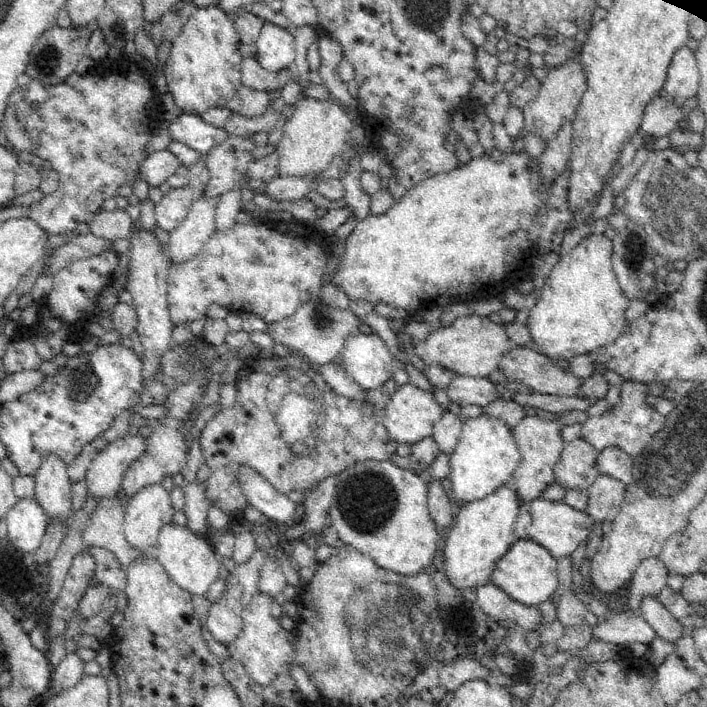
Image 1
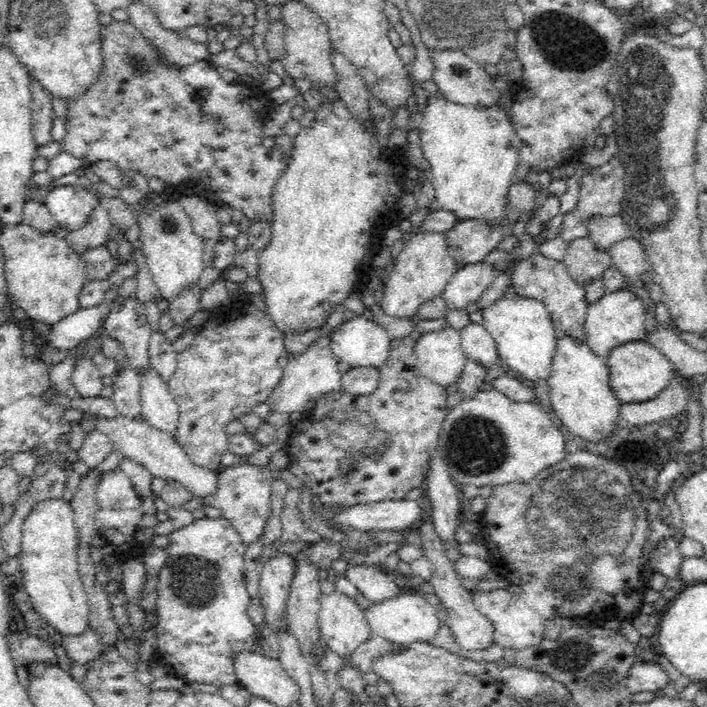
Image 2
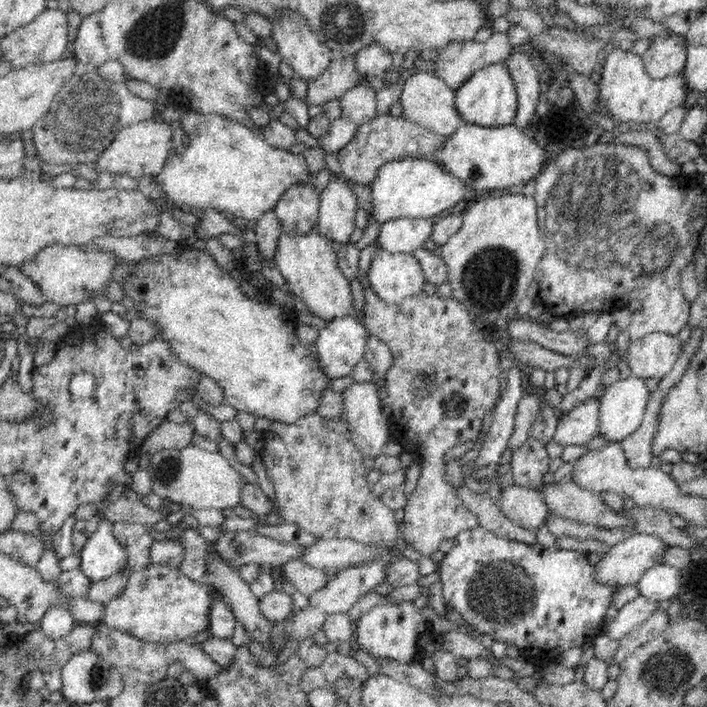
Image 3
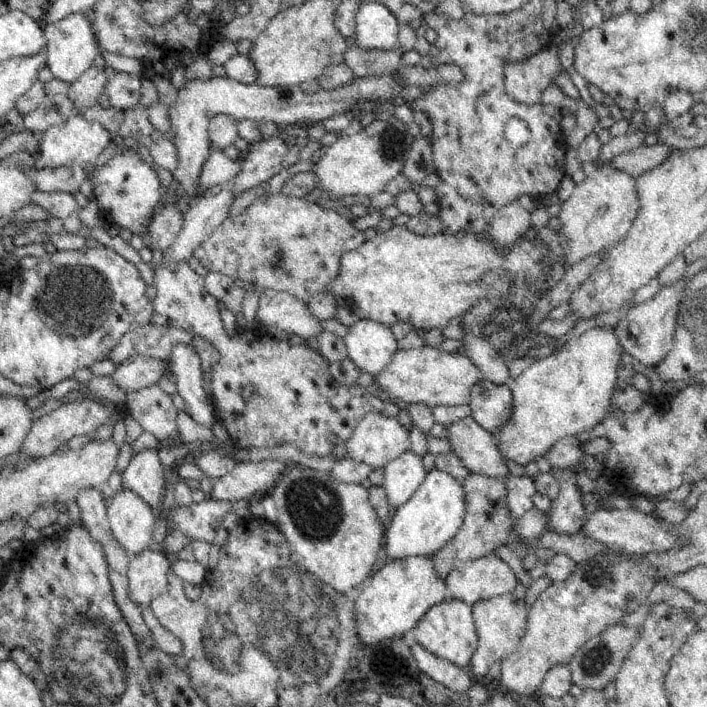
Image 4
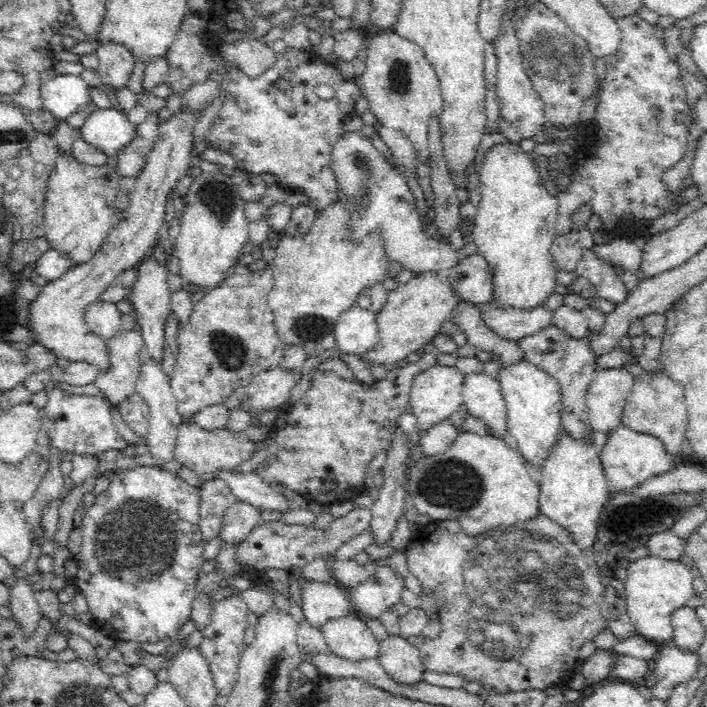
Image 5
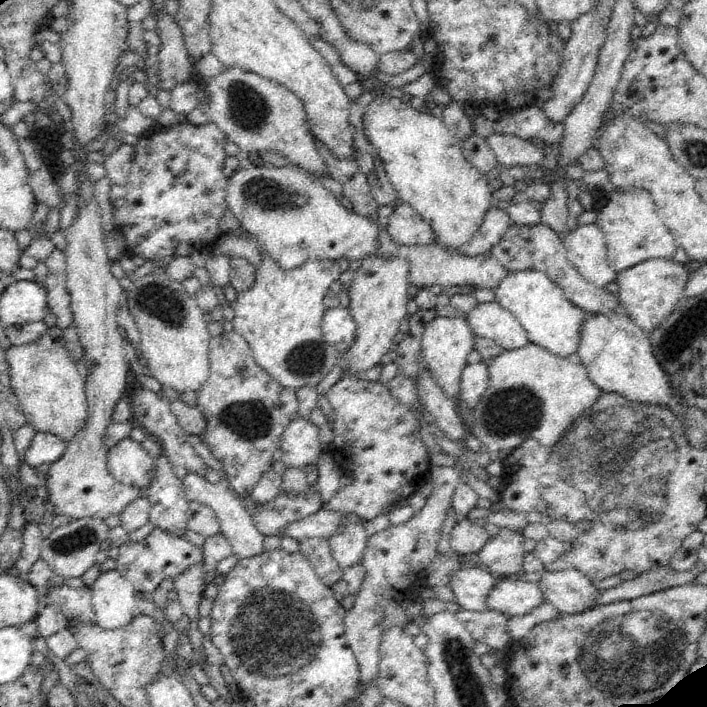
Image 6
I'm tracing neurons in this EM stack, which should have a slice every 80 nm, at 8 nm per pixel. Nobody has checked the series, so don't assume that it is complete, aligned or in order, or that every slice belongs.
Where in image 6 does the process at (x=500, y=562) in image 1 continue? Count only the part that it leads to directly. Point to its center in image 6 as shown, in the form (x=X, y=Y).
(x=648, y=291)

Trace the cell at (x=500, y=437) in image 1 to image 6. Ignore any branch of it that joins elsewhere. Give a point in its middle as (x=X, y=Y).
(x=551, y=319)

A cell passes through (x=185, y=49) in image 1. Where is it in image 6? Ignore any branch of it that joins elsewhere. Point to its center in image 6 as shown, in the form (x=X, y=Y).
(x=49, y=383)

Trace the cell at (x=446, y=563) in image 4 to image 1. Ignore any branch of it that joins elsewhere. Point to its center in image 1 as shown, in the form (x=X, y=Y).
(x=540, y=441)

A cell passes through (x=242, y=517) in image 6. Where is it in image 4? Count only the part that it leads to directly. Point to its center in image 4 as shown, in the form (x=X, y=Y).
(x=210, y=211)

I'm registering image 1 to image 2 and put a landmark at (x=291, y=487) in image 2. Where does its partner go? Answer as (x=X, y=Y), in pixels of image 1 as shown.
(x=212, y=396)

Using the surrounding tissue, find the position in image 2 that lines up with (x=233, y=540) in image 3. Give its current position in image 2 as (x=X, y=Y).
(x=135, y=319)

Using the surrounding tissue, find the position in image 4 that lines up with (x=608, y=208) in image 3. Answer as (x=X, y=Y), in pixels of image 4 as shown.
(x=284, y=638)

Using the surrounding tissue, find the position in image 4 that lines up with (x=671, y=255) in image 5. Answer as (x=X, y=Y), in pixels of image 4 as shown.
(x=630, y=538)

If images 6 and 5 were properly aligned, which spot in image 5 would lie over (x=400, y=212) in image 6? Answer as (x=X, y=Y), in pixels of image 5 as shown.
(x=469, y=259)

